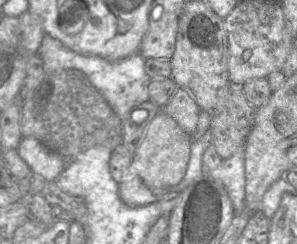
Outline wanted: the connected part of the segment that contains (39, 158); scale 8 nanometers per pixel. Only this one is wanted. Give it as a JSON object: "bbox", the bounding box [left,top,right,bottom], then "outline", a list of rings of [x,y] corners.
{"bbox":[17,137,66,181],"outline":[[[22,137],[17,148],[20,157],[32,172],[49,181],[56,181],[66,167],[64,159],[34,137]]]}

